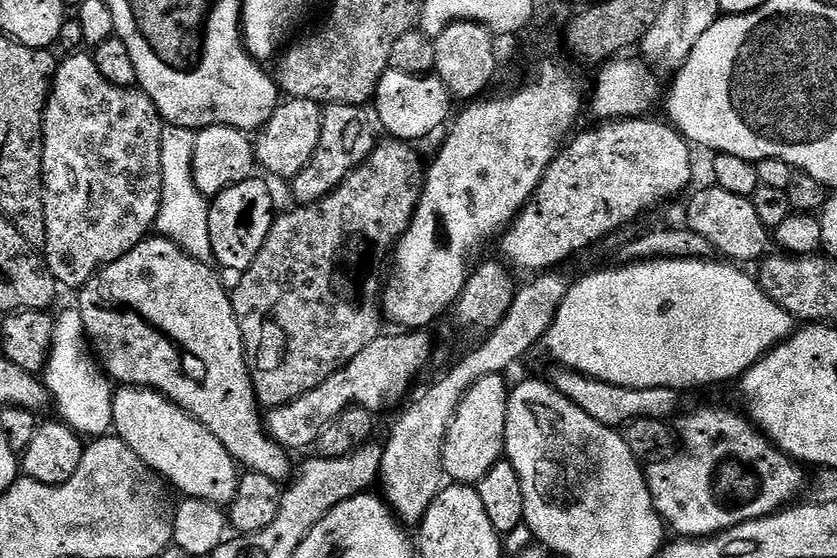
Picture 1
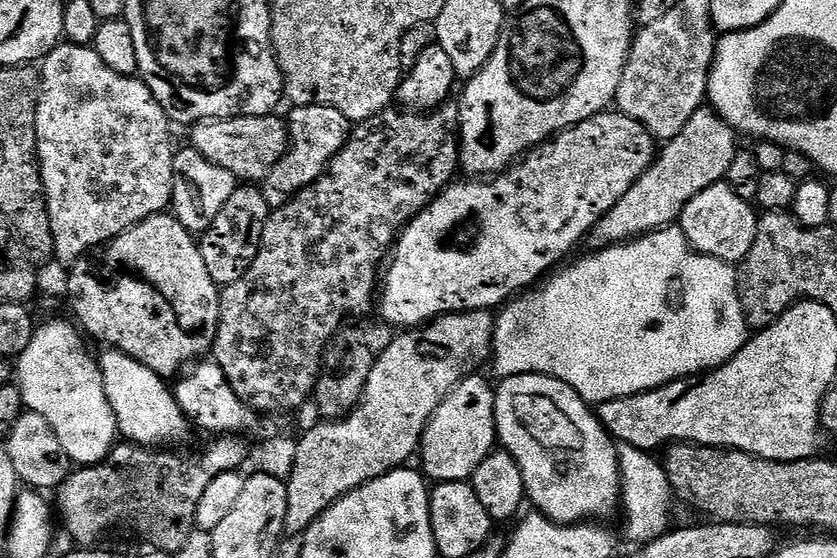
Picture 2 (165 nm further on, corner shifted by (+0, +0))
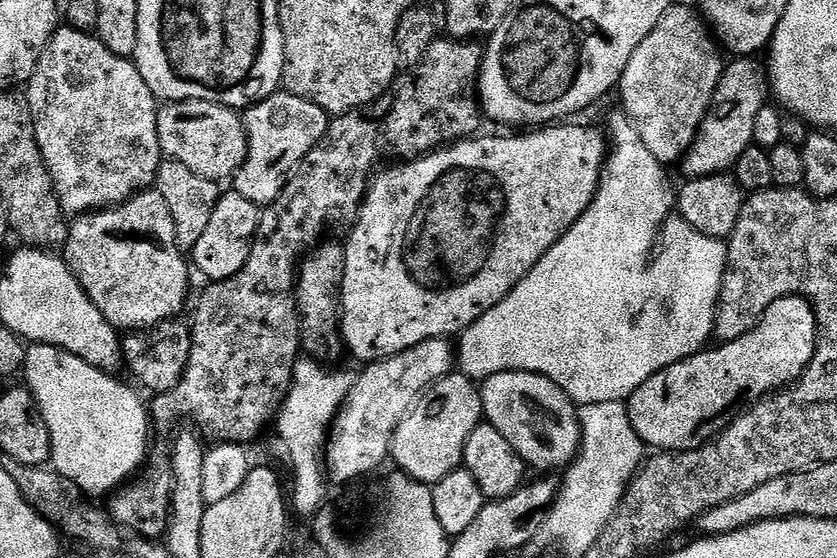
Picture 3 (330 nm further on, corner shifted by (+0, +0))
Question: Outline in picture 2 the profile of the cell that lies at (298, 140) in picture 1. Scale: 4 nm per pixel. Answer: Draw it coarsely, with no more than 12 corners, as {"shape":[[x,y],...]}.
{"shape":[[279,115],[191,125],[191,147],[263,182],[288,152]]}

